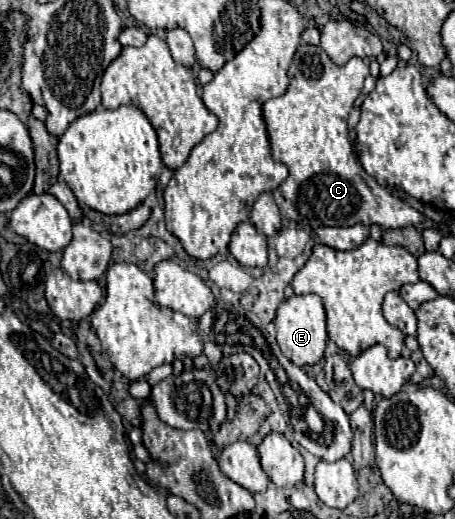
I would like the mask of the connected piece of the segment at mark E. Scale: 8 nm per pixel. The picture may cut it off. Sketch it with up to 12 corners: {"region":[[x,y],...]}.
{"region":[[317,294],[283,300],[273,322],[281,352],[313,366],[327,342]]}

